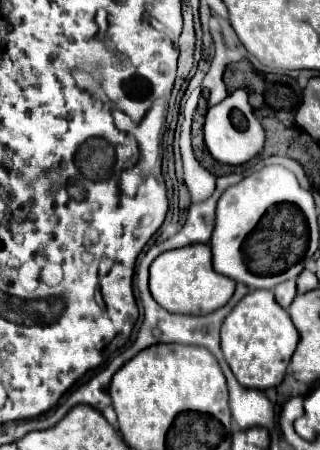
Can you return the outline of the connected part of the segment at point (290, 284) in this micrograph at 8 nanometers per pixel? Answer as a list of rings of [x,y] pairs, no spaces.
[[[287,280],[287,282],[281,282],[277,288],[275,288],[275,300],[281,308],[289,308],[289,304],[293,302],[293,298],[297,296],[297,284],[295,280]]]

